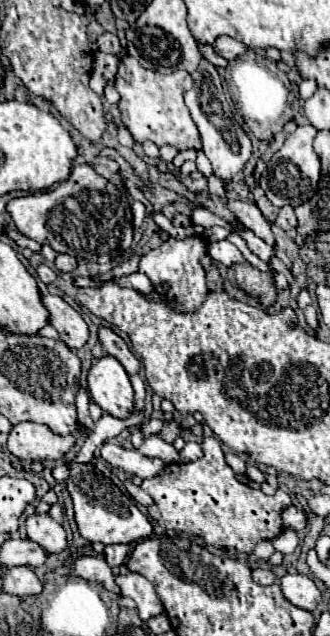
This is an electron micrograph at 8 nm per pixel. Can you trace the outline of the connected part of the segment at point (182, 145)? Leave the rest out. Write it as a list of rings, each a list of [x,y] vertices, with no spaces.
[[[131,55],[121,57],[119,71],[115,75],[115,87],[121,95],[119,99],[119,111],[123,125],[131,131],[133,139],[137,143],[153,141],[157,147],[173,145],[177,149],[201,149],[201,137],[199,129],[191,119],[191,113],[187,105],[183,103],[183,95],[187,89],[191,89],[193,79],[187,71],[175,71],[171,75],[155,73],[149,69],[143,69],[139,61],[135,61]]]

